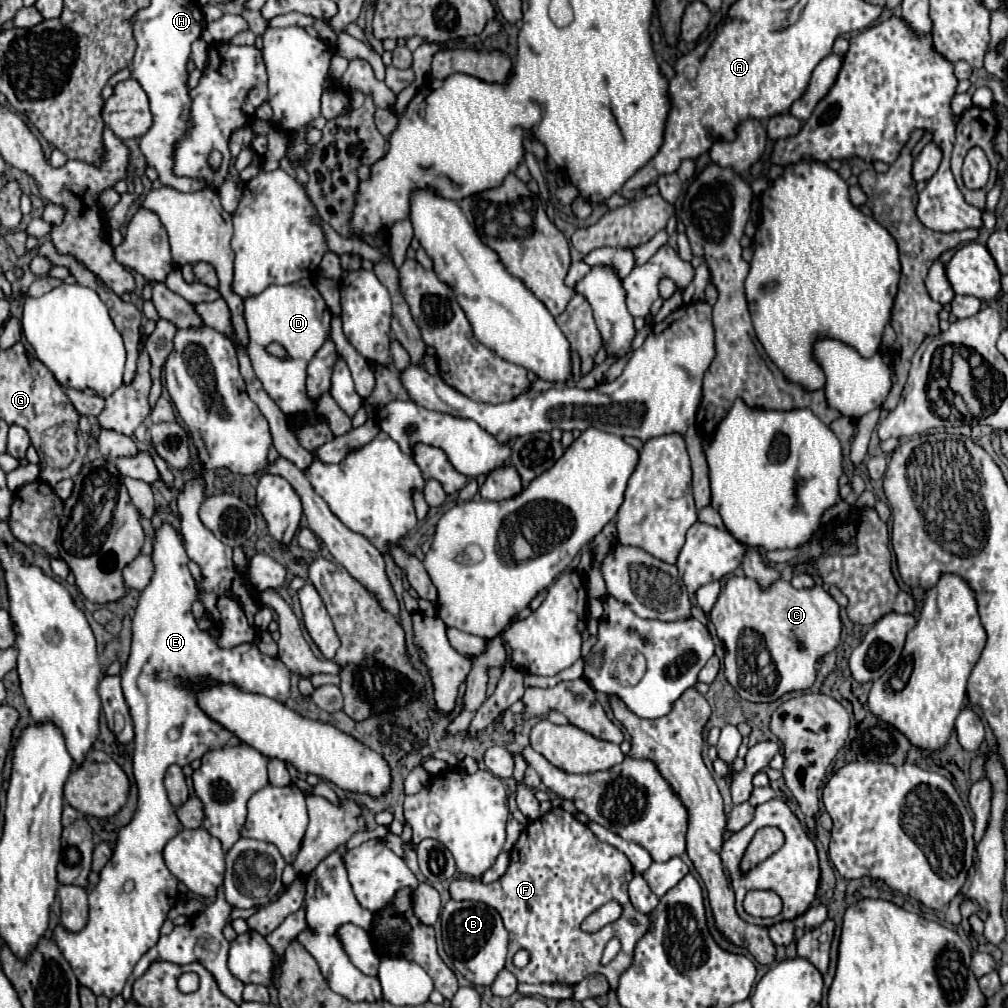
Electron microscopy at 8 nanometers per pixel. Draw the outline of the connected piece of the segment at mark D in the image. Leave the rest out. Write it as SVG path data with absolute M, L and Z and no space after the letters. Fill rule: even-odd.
M304 278L288 286L268 286L262 294L244 300L244 320L250 336L246 352L268 396L288 418L294 418L298 414L312 414L314 406L310 406L312 402L306 396L306 366L328 340L332 322L332 312L328 310L314 282ZM270 342L282 344L286 350L286 358L268 354L266 346Z

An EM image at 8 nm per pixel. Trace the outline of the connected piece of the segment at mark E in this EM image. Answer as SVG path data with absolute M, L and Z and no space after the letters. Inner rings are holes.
M162 522L162 526L154 534L154 552L152 552L152 562L154 562L154 576L150 584L140 592L140 600L136 606L136 614L132 618L132 652L126 664L126 672L122 676L122 690L124 698L130 708L130 716L134 720L134 778L138 786L138 806L132 816L132 820L120 828L118 840L114 846L114 854L110 862L102 868L100 872L100 882L96 888L90 892L88 902L88 922L82 930L70 932L62 924L54 928L54 942L62 950L64 958L70 962L80 986L86 986L94 992L94 996L106 996L114 998L116 994L122 992L128 976L132 974L136 962L150 950L160 936L160 928L170 912L170 908L176 904L178 898L178 880L170 874L170 870L164 864L162 858L162 848L170 838L182 830L180 820L174 814L174 806L166 798L164 790L164 772L170 764L186 766L196 758L202 758L206 750L212 748L222 748L222 746L234 746L240 744L240 740L212 722L196 704L194 692L184 686L184 682L192 680L198 682L200 678L208 676L218 682L230 682L240 686L246 692L258 692L266 694L268 698L286 702L290 694L290 670L282 664L280 658L266 656L258 650L256 644L242 644L230 650L224 650L216 644L216 638L212 638L208 632L202 632L192 616L192 602L196 600L196 582L190 576L188 570L188 554L182 544L182 538L178 530L170 522ZM126 882L134 884L132 892L124 890Z

